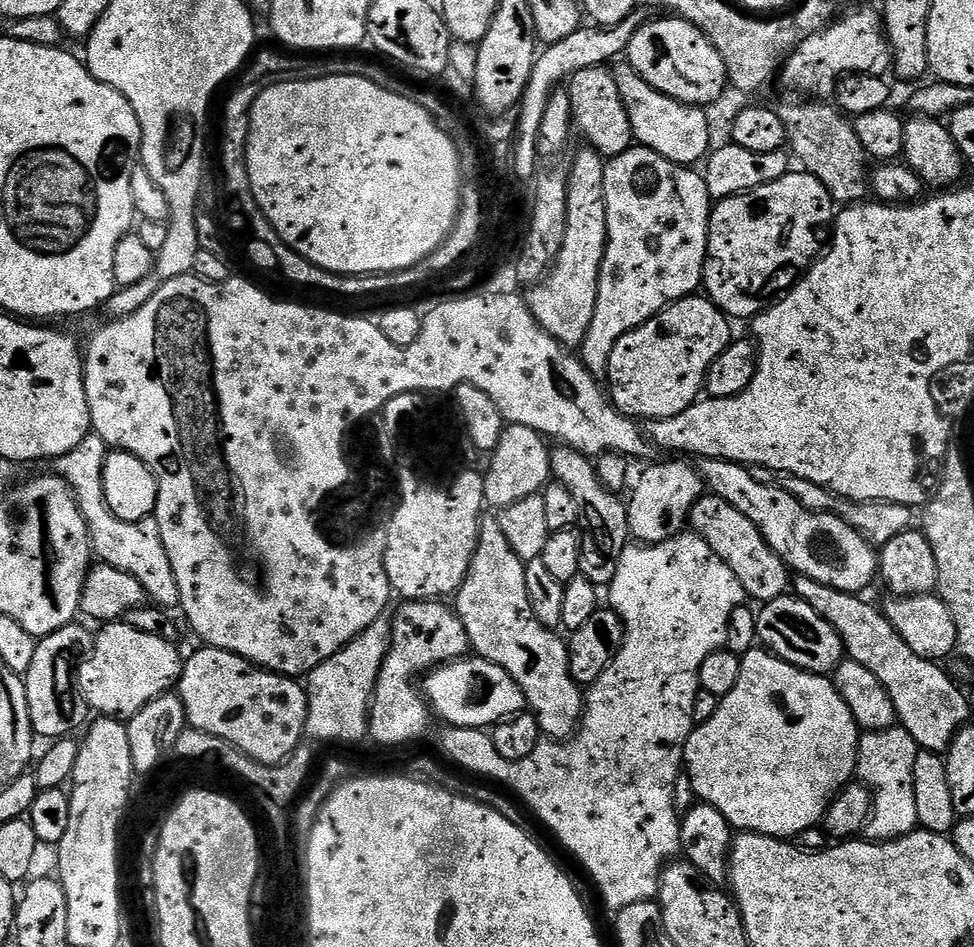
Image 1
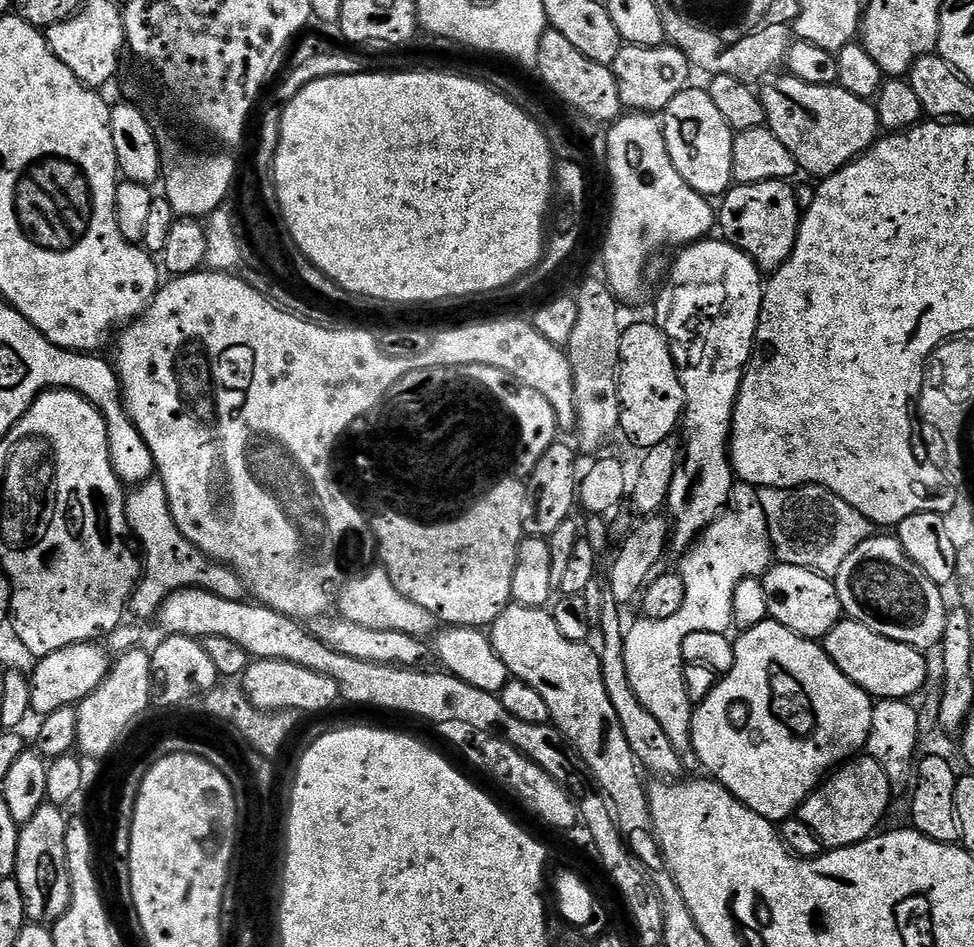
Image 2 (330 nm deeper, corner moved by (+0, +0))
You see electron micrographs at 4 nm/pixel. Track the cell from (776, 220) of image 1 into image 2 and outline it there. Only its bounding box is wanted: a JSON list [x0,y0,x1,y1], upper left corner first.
[718,180,802,274]

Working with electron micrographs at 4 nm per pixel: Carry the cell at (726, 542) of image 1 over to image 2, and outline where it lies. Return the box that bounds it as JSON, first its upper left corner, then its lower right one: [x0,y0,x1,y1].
[762,562,844,642]

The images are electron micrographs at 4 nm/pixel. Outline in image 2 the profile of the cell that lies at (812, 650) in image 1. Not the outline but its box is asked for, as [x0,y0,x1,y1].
[822,619,928,700]

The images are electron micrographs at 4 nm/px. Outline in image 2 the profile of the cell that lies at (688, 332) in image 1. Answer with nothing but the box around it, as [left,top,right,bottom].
[619,324,684,450]

